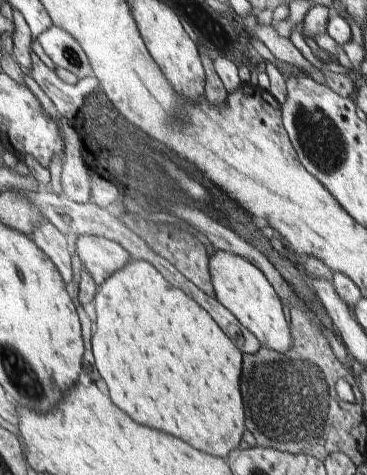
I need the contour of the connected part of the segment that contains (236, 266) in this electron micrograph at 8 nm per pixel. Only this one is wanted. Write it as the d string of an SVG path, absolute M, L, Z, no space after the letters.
M217 249L209 258L209 273L215 297L252 333L266 348L284 352L294 345L291 326L284 318L278 292L272 282L248 259L240 255Z

